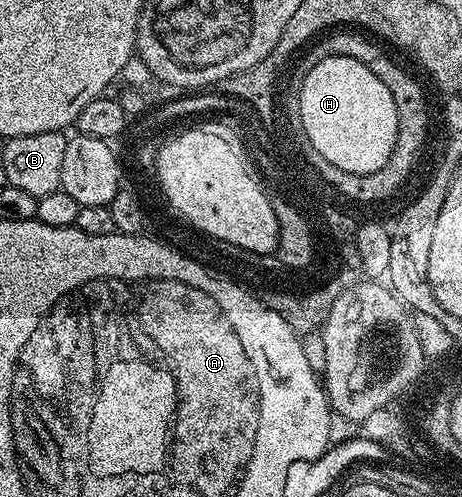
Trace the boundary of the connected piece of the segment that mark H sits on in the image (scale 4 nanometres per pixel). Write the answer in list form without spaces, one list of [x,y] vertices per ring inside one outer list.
[[[326,58],[311,70],[306,70],[300,92],[300,118],[309,133],[312,148],[344,172],[377,175],[385,166],[398,139],[398,113],[392,104],[392,92],[384,88],[369,67],[354,59]]]

